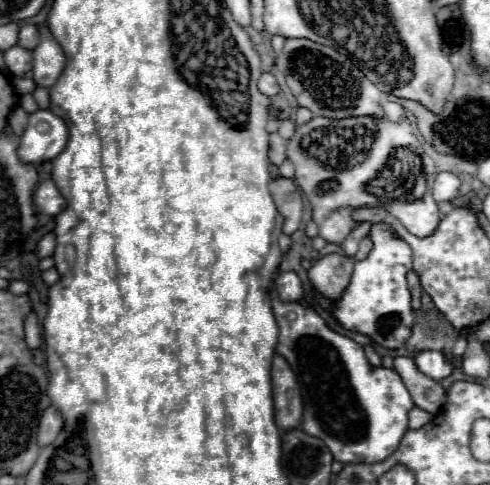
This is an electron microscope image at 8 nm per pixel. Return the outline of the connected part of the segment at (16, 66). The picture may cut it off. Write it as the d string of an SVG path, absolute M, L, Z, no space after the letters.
M19 45L5 51L5 65L15 77L23 77L25 73L31 71L31 59L33 59L31 51L21 49Z

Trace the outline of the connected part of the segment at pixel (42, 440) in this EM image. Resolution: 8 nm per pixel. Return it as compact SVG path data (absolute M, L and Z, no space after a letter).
M49 407L41 421L39 421L39 433L37 433L37 443L39 447L45 447L45 445L51 445L55 441L55 437L59 435L59 431L63 429L63 419L61 415L57 413L55 407Z

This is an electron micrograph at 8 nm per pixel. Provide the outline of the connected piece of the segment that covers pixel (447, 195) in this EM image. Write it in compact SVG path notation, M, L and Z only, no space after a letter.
M439 173L435 179L435 187L433 187L433 197L437 203L441 201L451 201L457 197L459 191L459 179L453 173Z

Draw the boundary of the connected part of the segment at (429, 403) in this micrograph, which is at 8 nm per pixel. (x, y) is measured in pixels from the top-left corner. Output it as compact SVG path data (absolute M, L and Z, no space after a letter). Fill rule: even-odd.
M395 357L393 367L401 375L401 379L407 385L407 389L409 389L409 393L413 397L413 403L417 407L421 407L421 409L425 409L425 411L429 411L433 415L441 411L441 407L447 401L447 391L437 381L423 375L417 369L413 357ZM435 393L437 393L437 401L433 399Z

